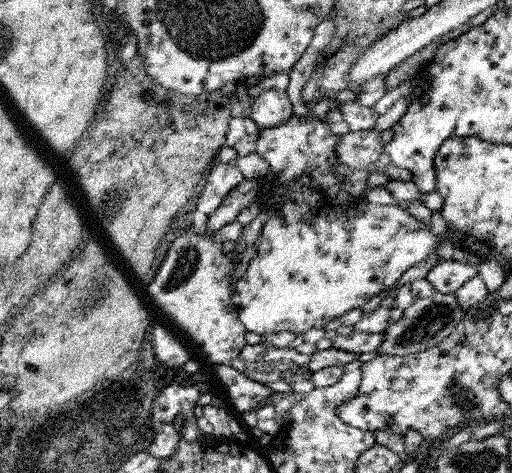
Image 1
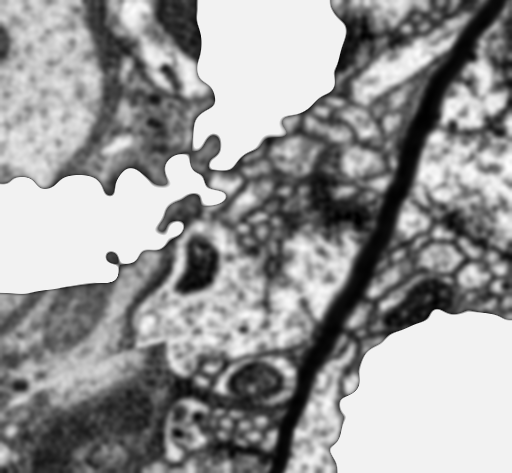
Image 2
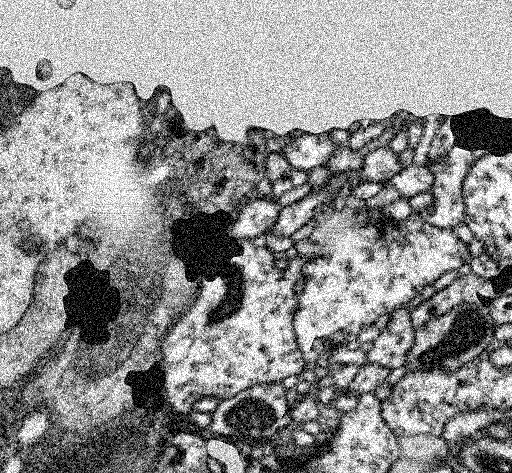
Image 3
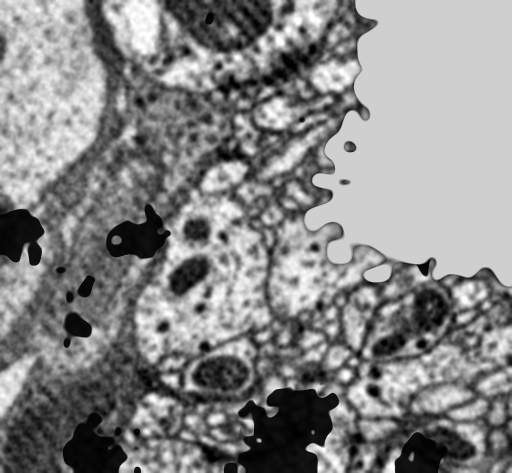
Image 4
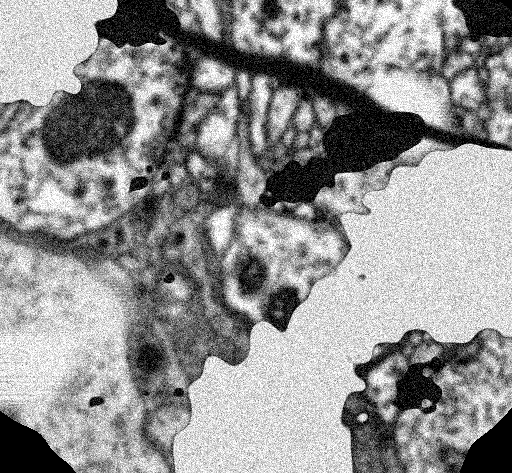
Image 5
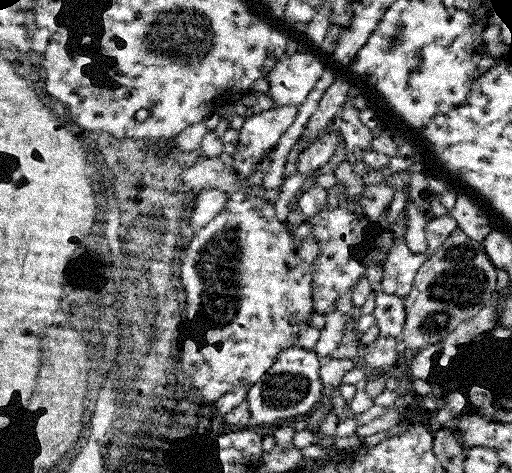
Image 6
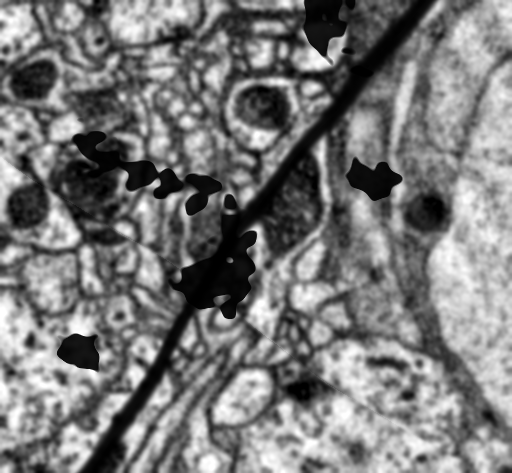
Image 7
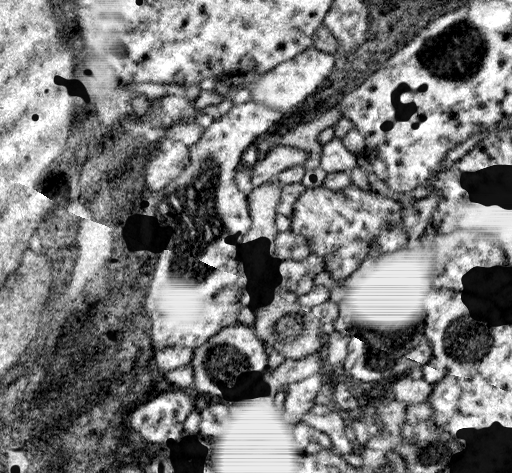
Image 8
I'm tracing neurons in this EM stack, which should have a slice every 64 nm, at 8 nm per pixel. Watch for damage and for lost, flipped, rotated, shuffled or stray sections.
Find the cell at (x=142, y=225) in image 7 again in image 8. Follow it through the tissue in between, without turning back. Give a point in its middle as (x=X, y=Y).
(x=344, y=226)

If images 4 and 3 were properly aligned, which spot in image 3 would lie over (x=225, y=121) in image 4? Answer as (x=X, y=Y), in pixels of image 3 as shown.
(x=256, y=161)

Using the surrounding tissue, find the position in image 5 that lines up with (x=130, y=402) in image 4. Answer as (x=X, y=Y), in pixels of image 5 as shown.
(x=366, y=397)

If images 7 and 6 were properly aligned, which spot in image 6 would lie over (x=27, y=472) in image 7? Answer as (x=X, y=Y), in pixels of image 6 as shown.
(x=495, y=51)

